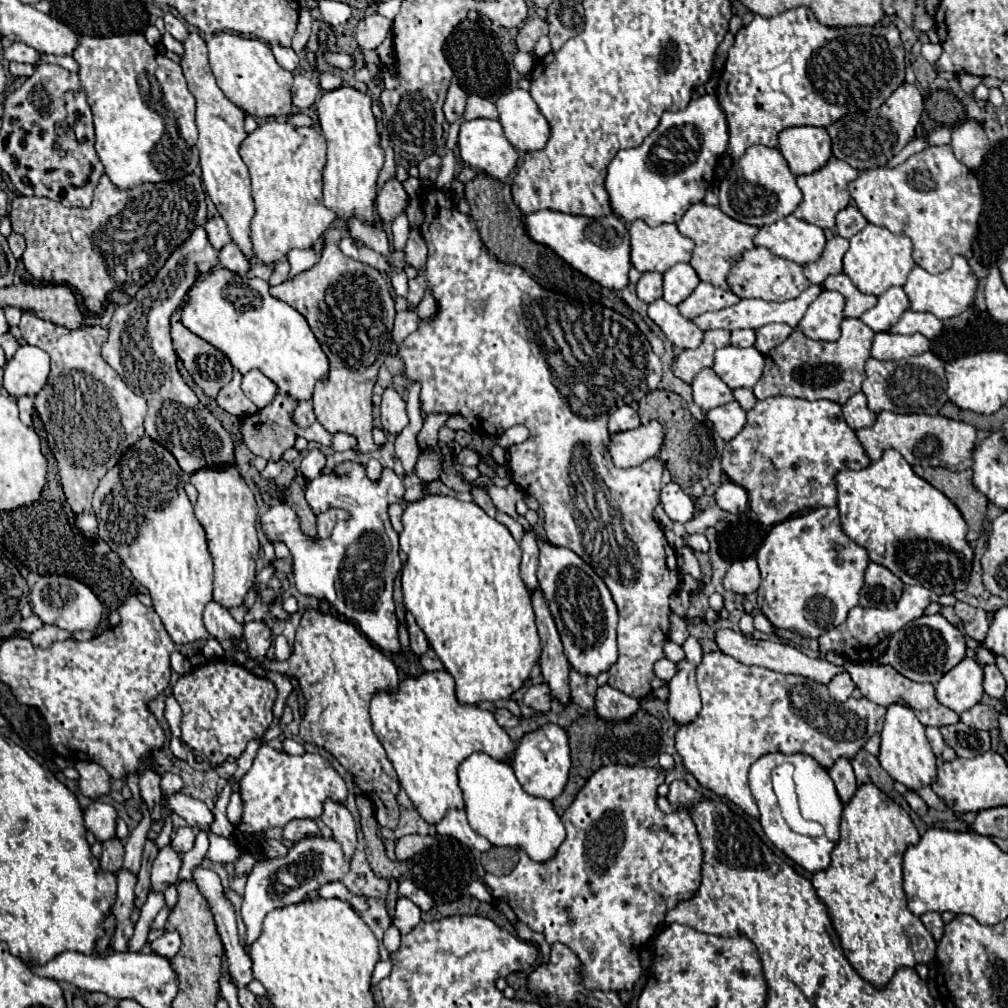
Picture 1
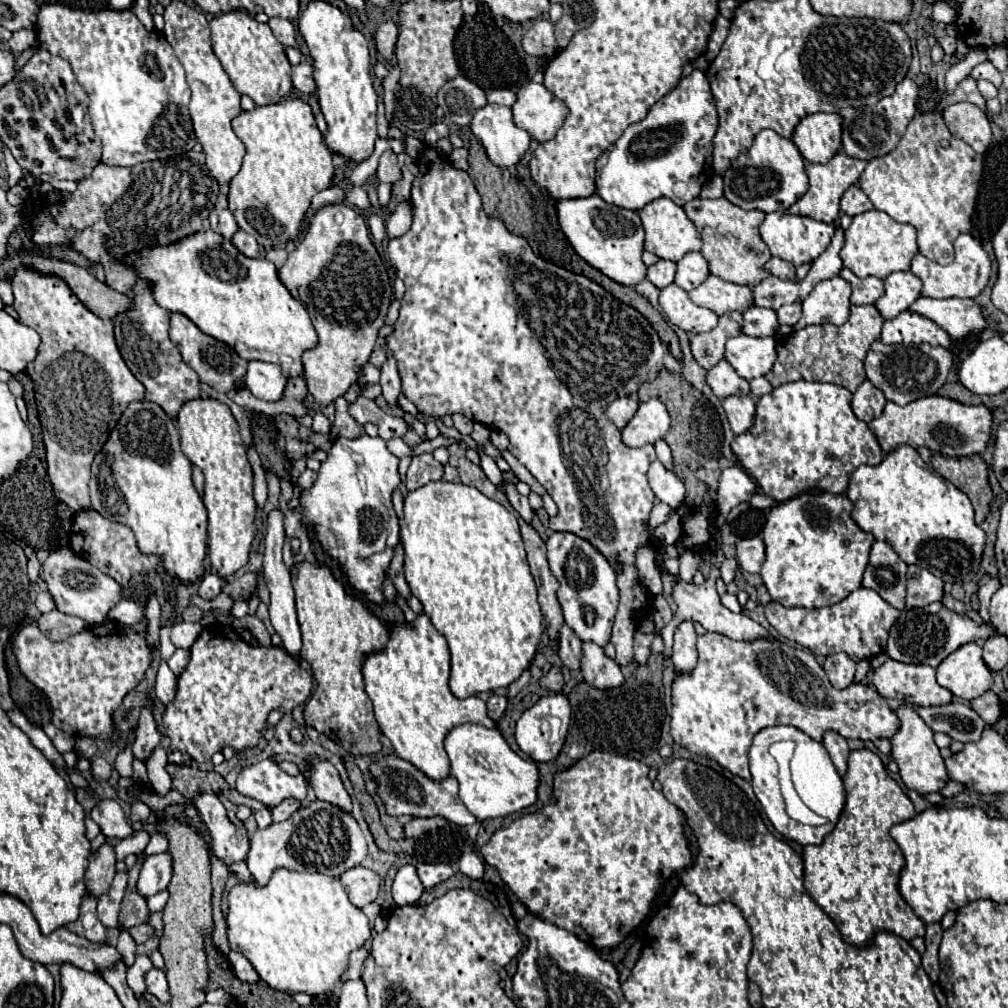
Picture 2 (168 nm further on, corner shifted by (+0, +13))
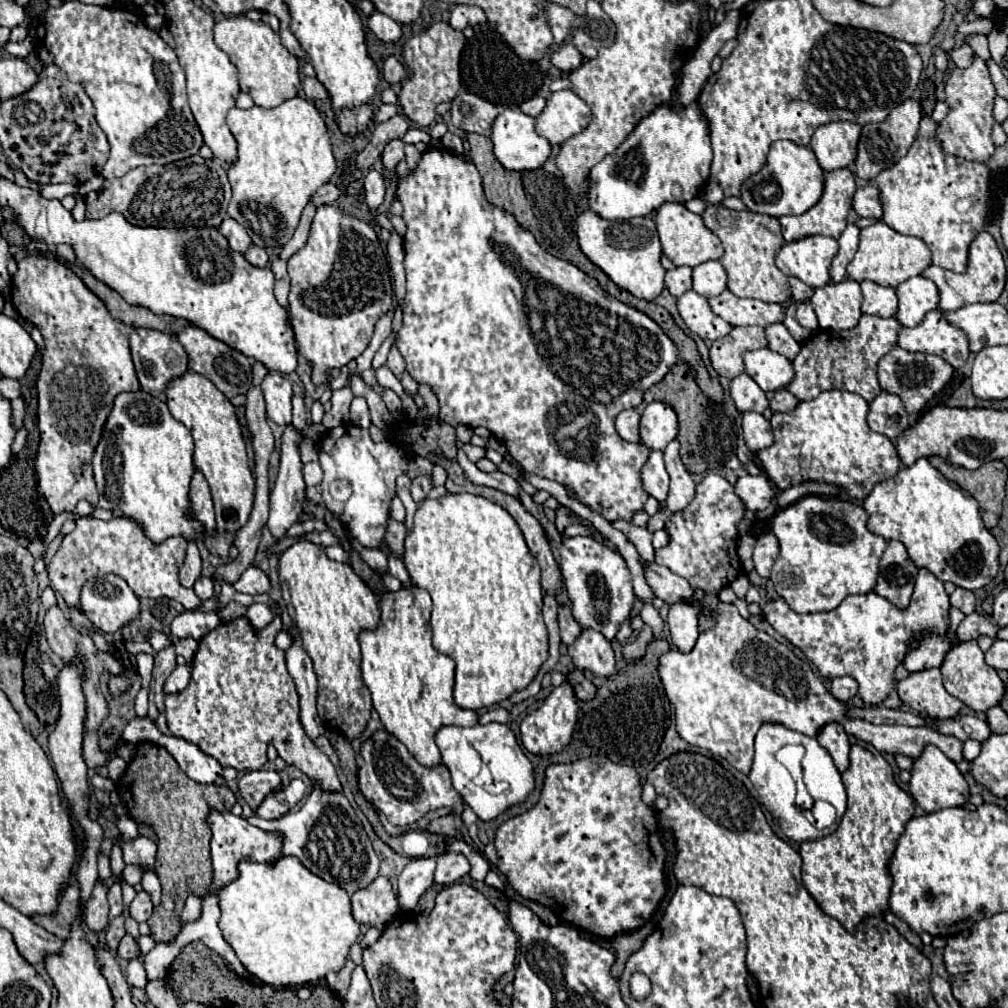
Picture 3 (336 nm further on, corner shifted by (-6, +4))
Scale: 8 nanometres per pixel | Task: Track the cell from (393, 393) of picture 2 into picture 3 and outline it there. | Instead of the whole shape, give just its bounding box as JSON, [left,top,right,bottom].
[386,344,404,378]

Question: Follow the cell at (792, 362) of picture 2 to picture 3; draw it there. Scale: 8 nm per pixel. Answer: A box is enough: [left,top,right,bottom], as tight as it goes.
[788,314,902,402]

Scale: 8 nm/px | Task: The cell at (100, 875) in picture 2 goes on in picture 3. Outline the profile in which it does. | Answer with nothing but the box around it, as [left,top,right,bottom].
[84,880,108,934]

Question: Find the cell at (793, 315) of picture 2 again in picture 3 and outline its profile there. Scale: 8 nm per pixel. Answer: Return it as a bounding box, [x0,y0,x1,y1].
[796,302,818,330]

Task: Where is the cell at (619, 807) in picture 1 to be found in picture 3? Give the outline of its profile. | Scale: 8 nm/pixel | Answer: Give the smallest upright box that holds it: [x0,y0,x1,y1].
[496,756,666,938]

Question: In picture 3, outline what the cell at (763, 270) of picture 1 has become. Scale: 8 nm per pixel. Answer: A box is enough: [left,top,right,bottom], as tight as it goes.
[790,278,814,302]

